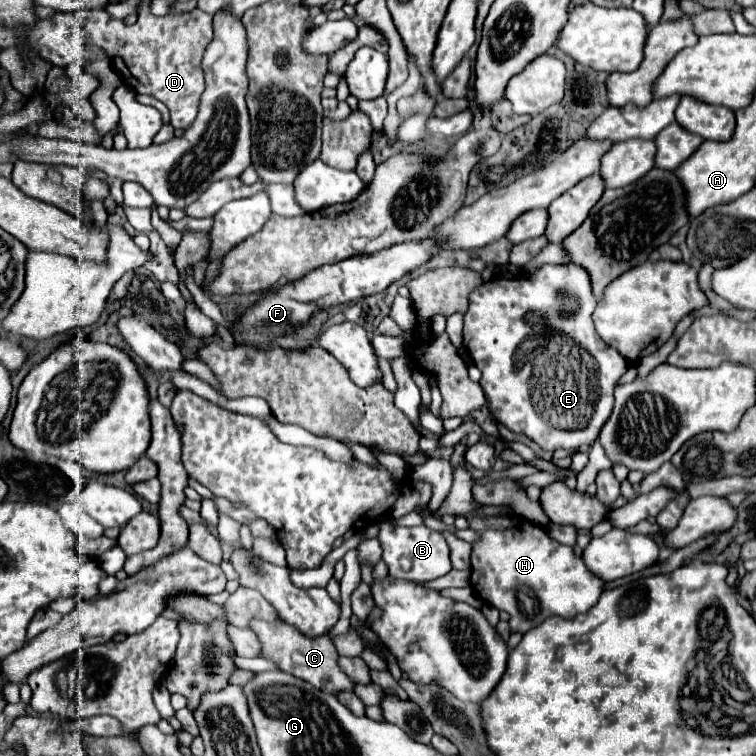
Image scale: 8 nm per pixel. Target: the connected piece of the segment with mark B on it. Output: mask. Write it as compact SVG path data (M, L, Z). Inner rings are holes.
M384 516L380 520L380 532L378 540L382 546L382 560L386 562L390 576L392 578L402 578L410 582L428 582L434 578L440 578L452 570L450 564L450 550L440 532L430 530L428 526L414 526L414 528L404 528L404 526L394 526L390 522L390 516Z

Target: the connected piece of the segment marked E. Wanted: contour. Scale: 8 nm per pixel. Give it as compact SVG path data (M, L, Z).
M546 264L532 278L528 278L528 276L518 276L512 280L492 278L490 282L486 282L484 286L476 288L470 294L470 306L468 306L468 312L464 314L464 346L470 354L470 358L474 360L474 366L482 372L480 386L486 394L490 416L496 420L496 424L504 424L512 432L534 440L540 448L550 450L550 452L554 452L556 448L576 450L576 448L594 444L594 440L598 438L598 430L602 428L602 422L606 422L606 418L610 416L610 410L614 406L614 388L616 388L618 380L622 378L622 374L628 370L626 360L614 348L610 348L608 344L604 344L598 338L594 324L592 324L594 308L596 308L596 298L590 290L590 278L588 278L586 270L582 270L580 266L574 266L574 264L560 264L560 266Z

